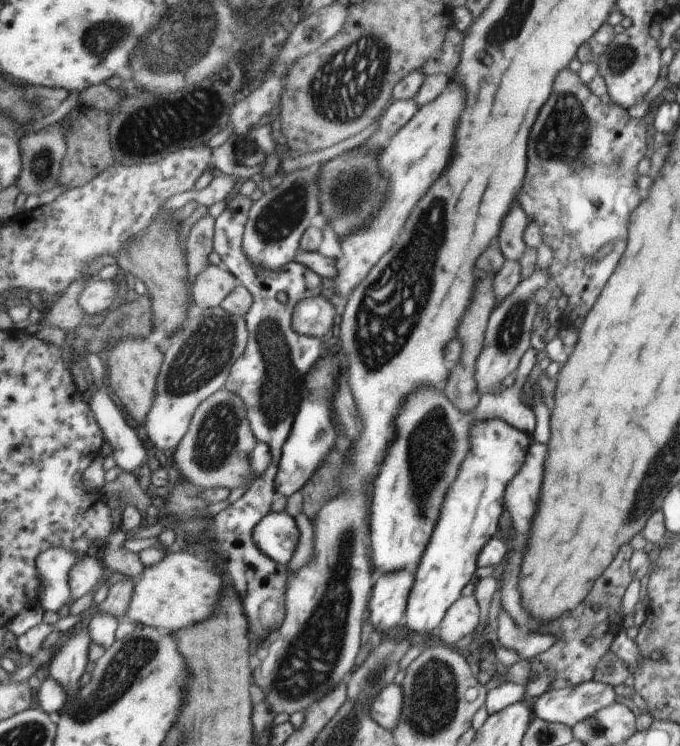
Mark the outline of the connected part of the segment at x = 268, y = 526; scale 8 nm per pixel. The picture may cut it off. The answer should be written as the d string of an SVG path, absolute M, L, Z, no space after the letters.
M286 512L268 513L253 530L256 546L276 560L278 564L288 564L298 546L300 531L294 518Z

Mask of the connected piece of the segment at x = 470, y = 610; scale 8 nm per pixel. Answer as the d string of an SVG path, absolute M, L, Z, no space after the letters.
M474 595L460 597L447 608L439 624L438 637L446 644L456 644L467 634L474 634L480 624L480 613Z

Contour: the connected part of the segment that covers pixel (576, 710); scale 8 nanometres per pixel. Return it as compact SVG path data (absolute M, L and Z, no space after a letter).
M593 680L555 691L546 691L531 705L534 718L575 727L615 703L619 689Z

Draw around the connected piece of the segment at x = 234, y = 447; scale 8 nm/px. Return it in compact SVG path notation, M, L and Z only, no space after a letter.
M225 387L200 405L189 433L176 450L175 462L181 477L199 487L236 490L251 478L251 452L256 443L244 398Z

